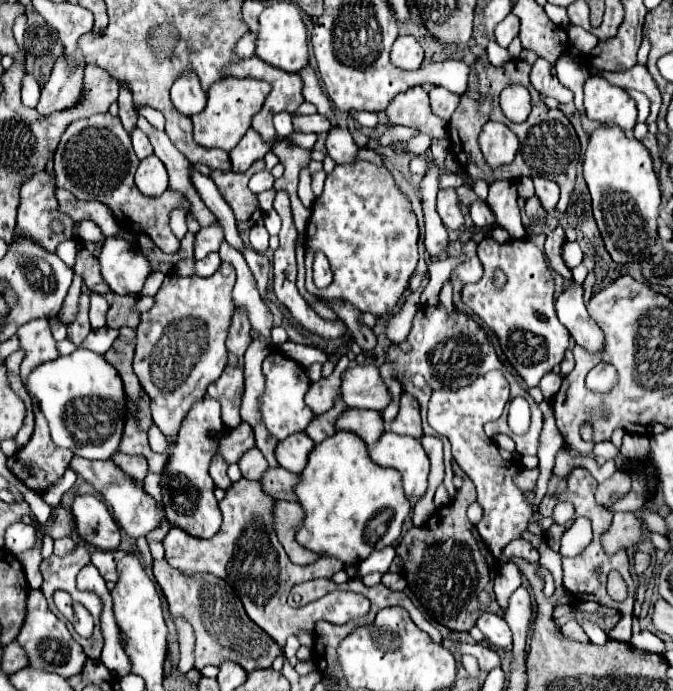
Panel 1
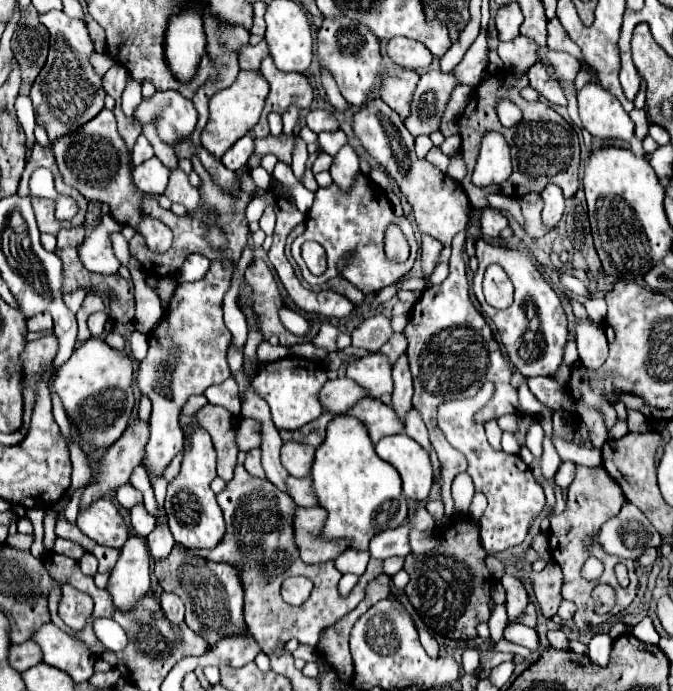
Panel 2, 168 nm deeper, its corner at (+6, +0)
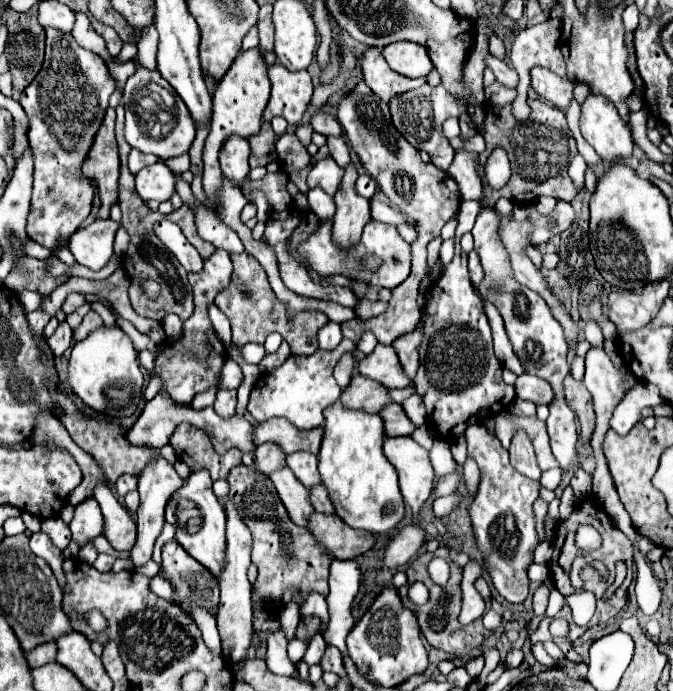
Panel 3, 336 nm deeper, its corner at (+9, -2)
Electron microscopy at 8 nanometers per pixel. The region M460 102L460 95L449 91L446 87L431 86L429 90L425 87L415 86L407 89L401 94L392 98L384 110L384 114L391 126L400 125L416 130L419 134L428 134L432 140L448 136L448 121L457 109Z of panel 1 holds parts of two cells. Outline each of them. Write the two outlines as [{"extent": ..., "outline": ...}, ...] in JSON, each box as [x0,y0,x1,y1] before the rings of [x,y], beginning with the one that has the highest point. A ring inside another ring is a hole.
[{"extent":[384,86,448,140],"outline":[[[415,86],[397,94],[389,102],[384,114],[392,127],[398,124],[406,126],[419,134],[428,134],[432,140],[448,136],[448,121],[433,113],[425,87]]]},{"extent":[428,86,460,121],"outline":[[[431,86],[428,90],[431,110],[438,118],[449,121],[460,102],[460,95],[449,91],[446,87]]]}]

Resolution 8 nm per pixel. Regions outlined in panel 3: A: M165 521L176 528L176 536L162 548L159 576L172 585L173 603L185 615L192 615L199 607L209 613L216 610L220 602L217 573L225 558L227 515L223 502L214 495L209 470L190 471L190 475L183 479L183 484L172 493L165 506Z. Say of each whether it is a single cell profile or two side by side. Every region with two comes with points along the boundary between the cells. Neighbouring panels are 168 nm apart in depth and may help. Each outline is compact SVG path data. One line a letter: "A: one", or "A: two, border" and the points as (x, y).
A: two, border (175, 538), (195, 559), (216, 577)

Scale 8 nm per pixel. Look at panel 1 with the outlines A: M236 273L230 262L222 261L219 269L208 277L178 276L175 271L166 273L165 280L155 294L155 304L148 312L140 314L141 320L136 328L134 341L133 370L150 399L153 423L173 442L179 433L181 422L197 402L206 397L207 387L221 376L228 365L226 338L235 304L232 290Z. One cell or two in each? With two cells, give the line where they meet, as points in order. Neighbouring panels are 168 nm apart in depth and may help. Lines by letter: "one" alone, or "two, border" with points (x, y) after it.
A: one

